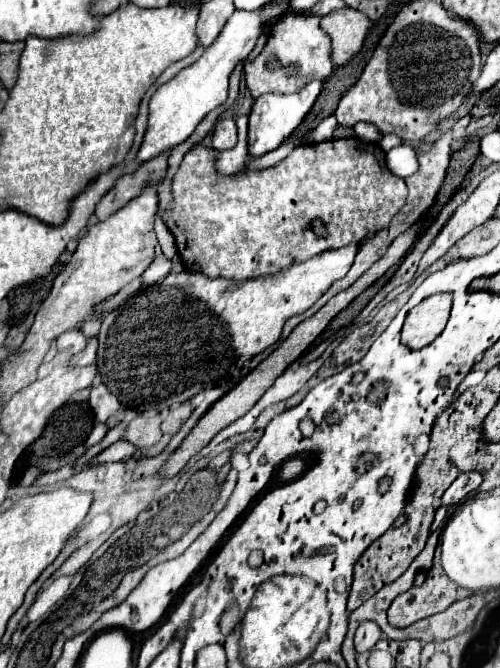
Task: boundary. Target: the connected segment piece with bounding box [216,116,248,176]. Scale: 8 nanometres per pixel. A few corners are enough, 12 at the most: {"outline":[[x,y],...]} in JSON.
{"outline":[[238,116],[238,144],[218,152],[216,172],[224,176],[246,166],[248,116]]}

